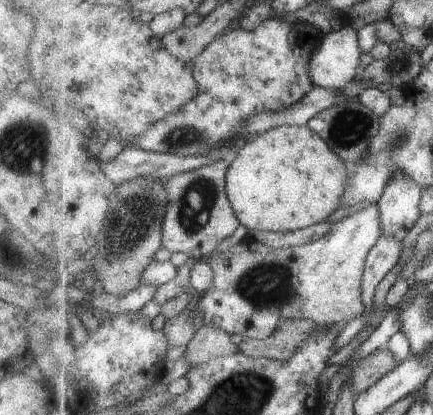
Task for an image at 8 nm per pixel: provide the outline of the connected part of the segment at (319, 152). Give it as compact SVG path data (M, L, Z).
M280 125L251 138L232 158L227 194L242 225L259 231L295 231L324 222L340 208L348 164L310 127Z

